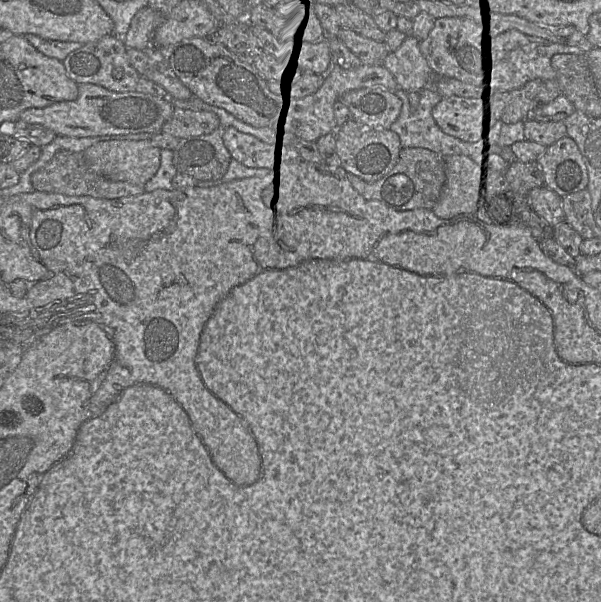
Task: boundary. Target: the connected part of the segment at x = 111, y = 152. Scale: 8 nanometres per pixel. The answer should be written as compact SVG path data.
M106 140L95 143L84 151L92 171L114 182L145 186L160 167L160 148L151 140Z

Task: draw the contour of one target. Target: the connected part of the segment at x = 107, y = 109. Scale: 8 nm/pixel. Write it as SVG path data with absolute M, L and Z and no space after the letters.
M85 83L79 84L79 96L74 101L56 102L44 108L24 110L20 120L42 125L57 136L77 138L106 135L137 134L161 132L163 125L172 117L174 102L170 98L162 98L138 91L115 92L102 86Z

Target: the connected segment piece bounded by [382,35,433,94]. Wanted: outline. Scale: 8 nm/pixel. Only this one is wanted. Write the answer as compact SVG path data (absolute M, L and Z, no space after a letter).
M412 35L406 37L397 50L386 56L382 65L392 73L399 88L406 92L416 91L421 94L422 89L431 84L433 71L421 53L419 45L420 40L416 37Z

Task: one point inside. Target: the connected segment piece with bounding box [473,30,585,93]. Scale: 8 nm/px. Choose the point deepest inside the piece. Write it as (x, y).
(513, 59)

